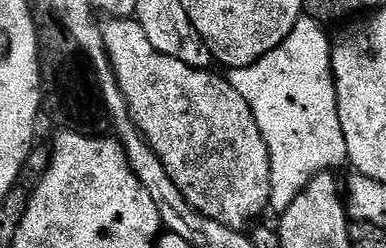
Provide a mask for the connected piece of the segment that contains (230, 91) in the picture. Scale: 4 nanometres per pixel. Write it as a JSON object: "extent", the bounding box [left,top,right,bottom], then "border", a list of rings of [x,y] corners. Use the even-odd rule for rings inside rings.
{"extent":[102,17,271,230],"border":[[[134,17],[107,18],[102,27],[111,65],[115,67],[115,77],[131,109],[131,118],[165,164],[177,188],[181,188],[185,200],[189,200],[201,216],[209,216],[209,220],[217,220],[234,230],[243,230],[250,222],[258,223],[258,218],[268,213],[271,205],[271,161],[261,128],[257,128],[249,104],[241,100],[241,92],[237,92],[226,77],[211,74],[210,69],[189,68],[189,64],[181,64],[181,60],[157,52],[157,48],[149,44],[145,28],[141,28]]]}

